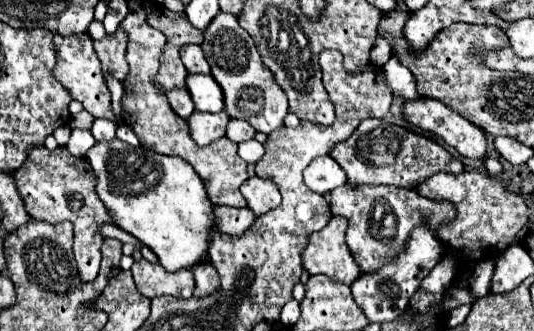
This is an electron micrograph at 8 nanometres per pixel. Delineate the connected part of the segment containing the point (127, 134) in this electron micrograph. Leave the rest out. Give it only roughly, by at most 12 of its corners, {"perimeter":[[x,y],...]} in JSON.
{"perimeter":[[127,124],[117,128],[117,138],[139,146],[137,136]]}

